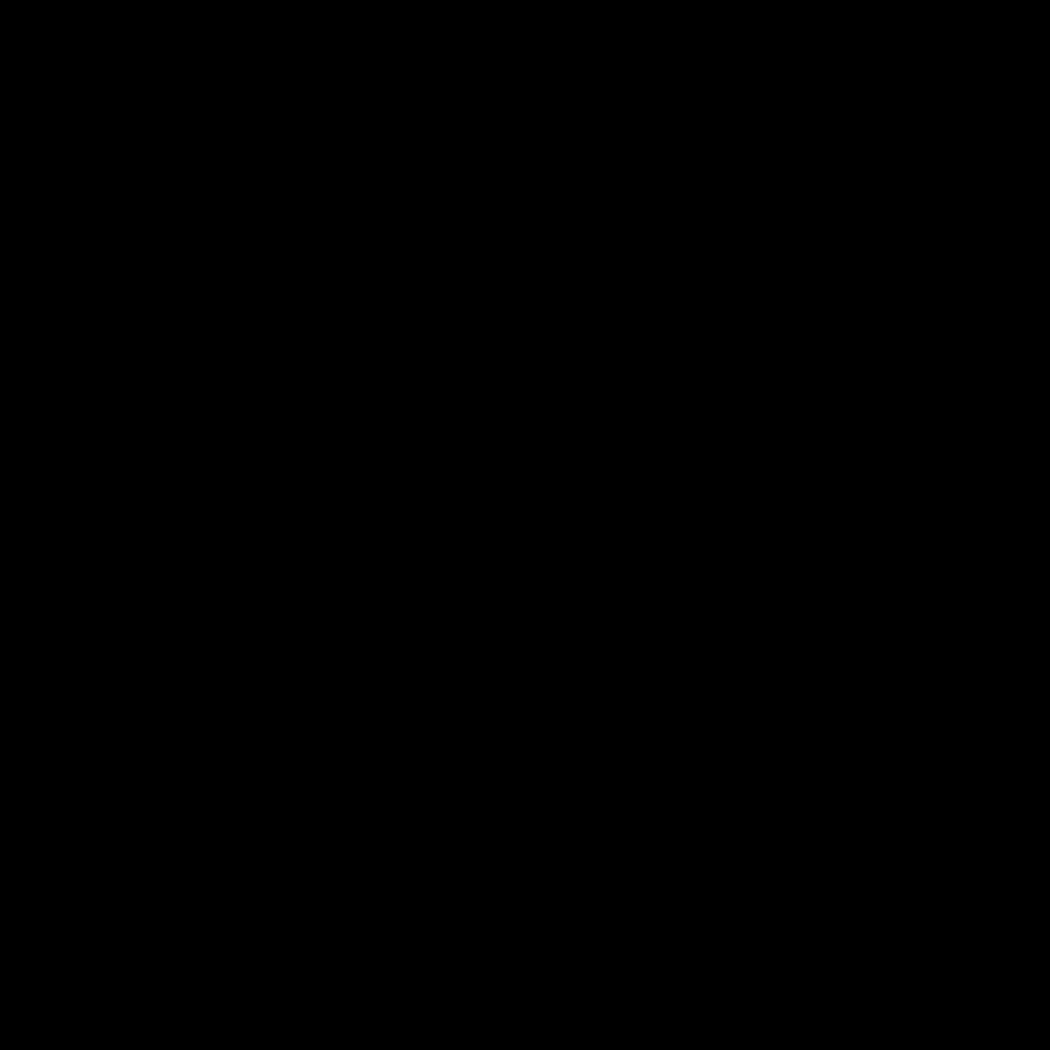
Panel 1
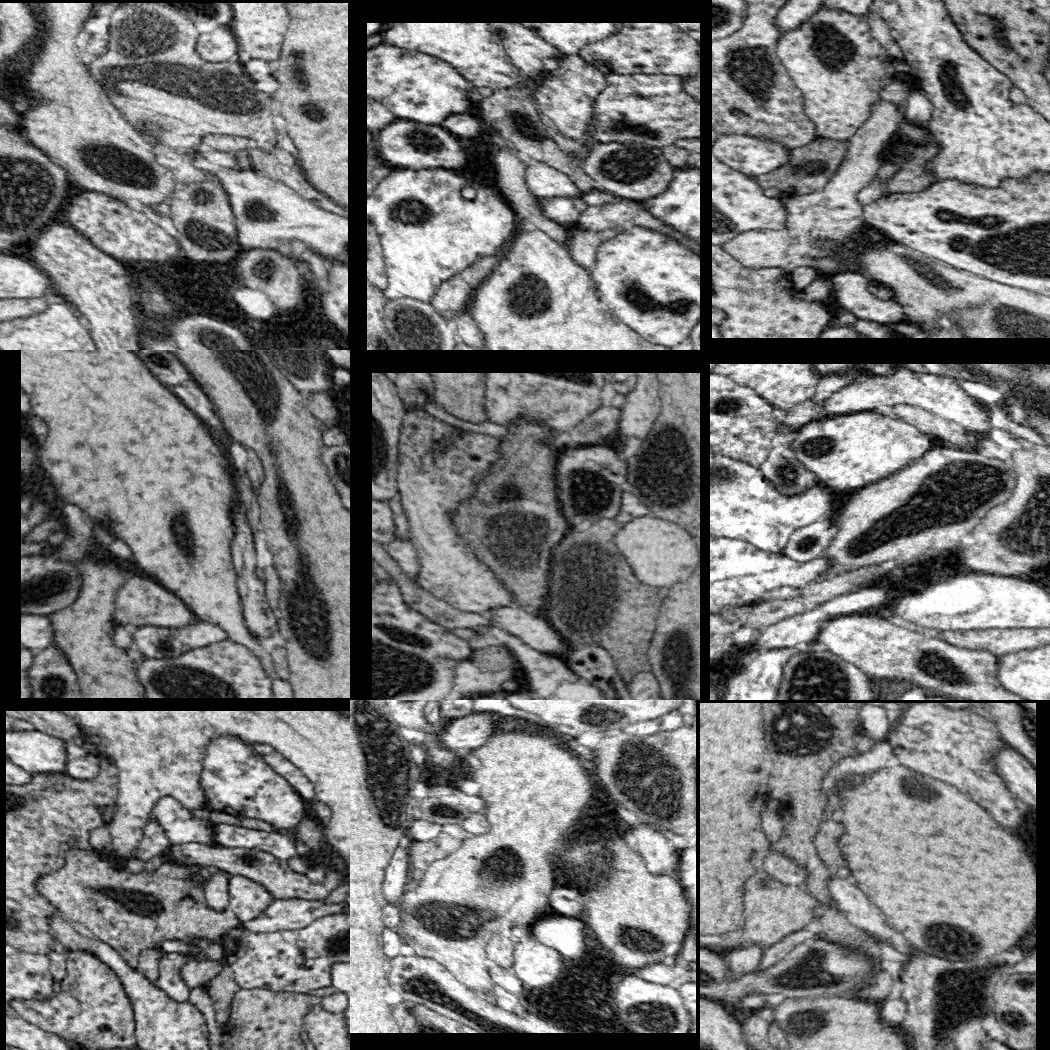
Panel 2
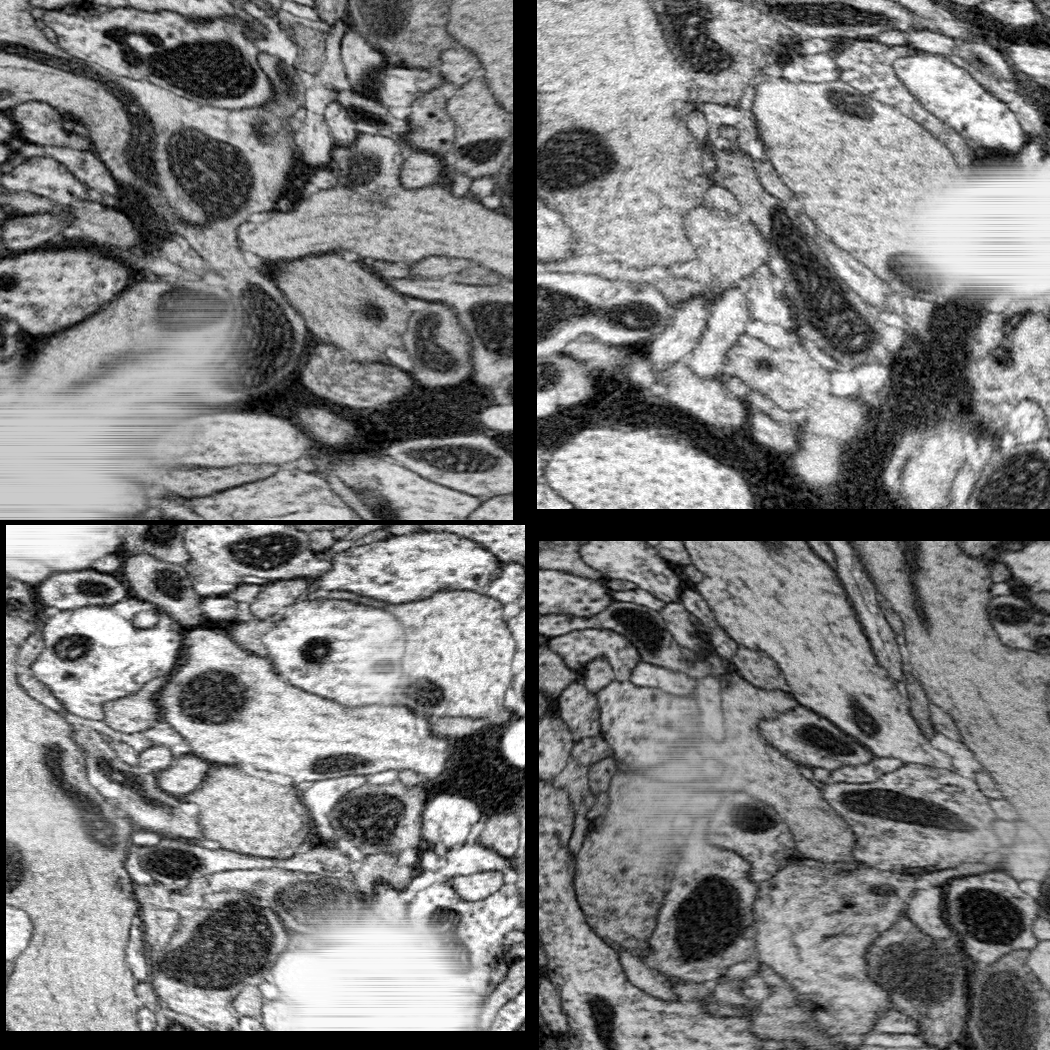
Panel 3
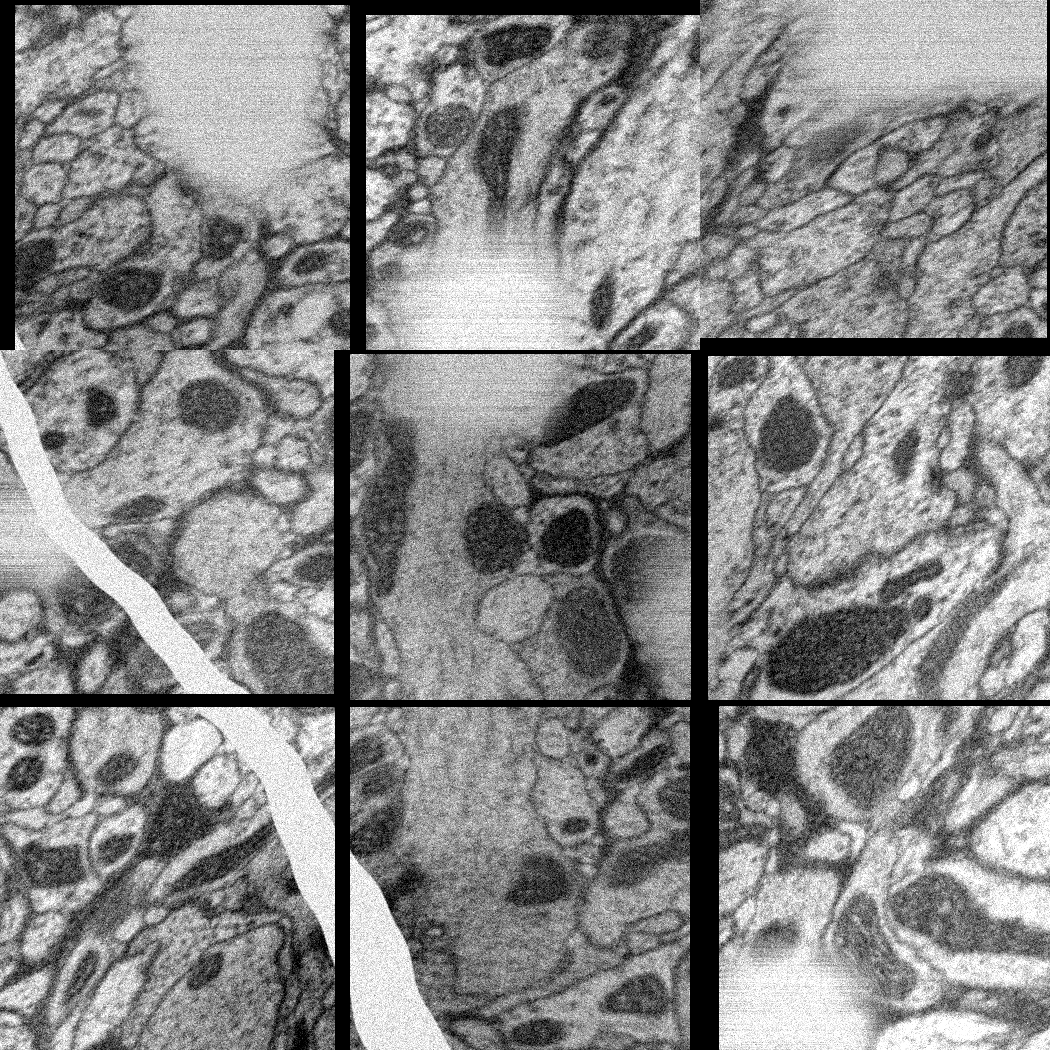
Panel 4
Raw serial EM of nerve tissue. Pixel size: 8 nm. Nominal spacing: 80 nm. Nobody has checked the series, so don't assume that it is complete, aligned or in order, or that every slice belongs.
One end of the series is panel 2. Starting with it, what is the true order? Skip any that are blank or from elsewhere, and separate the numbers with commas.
2, 4, 3

